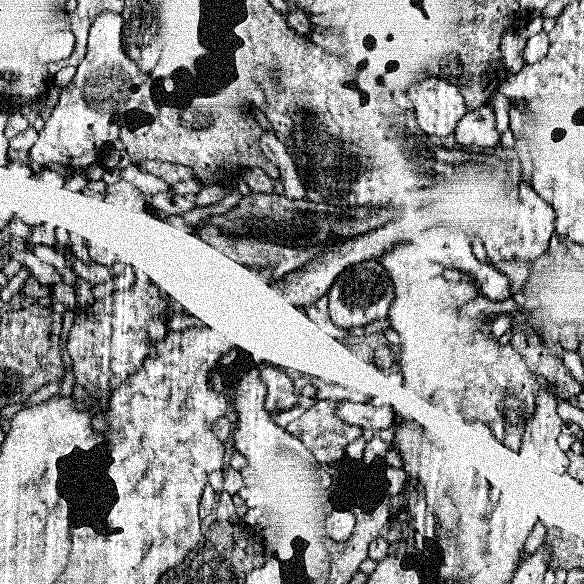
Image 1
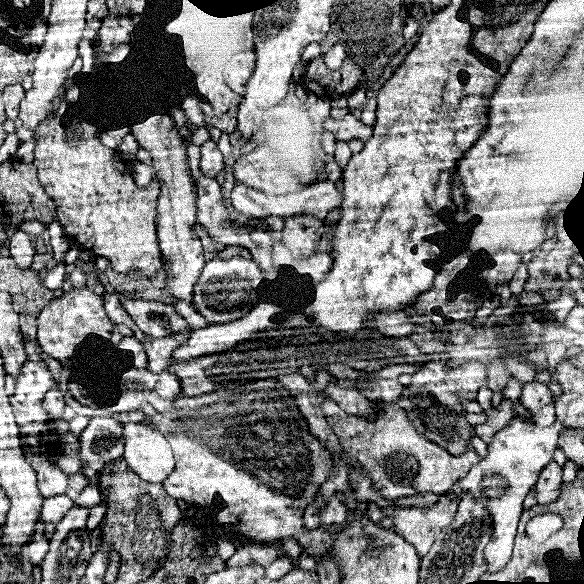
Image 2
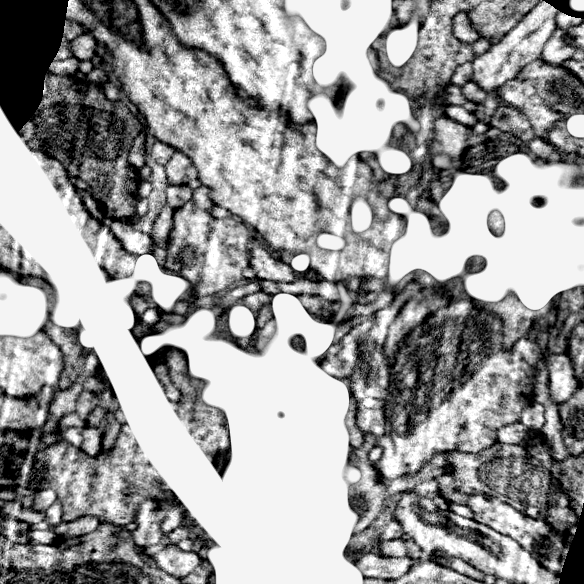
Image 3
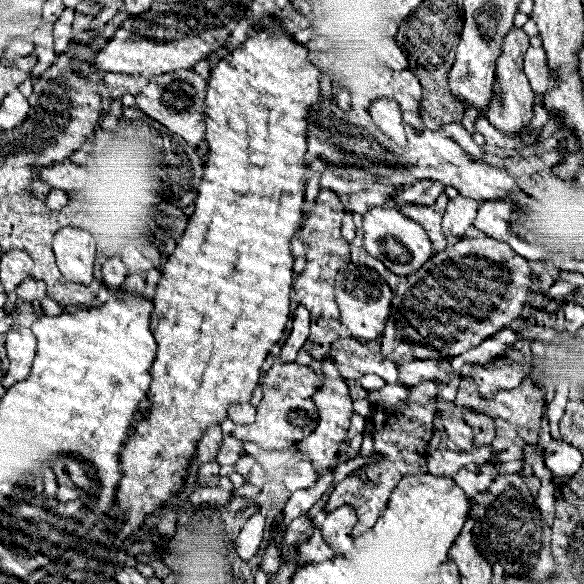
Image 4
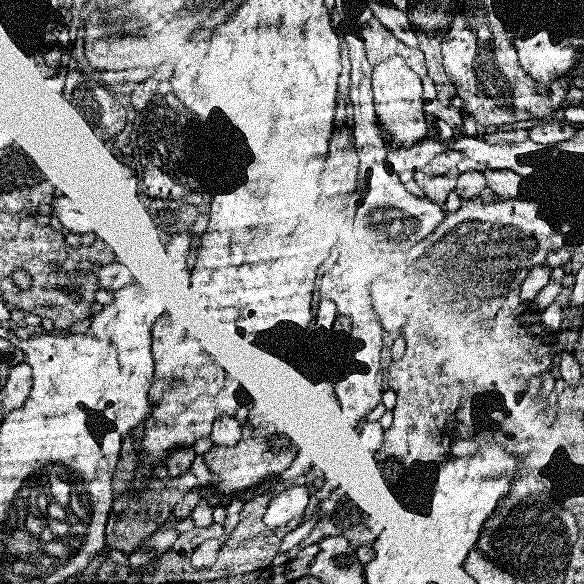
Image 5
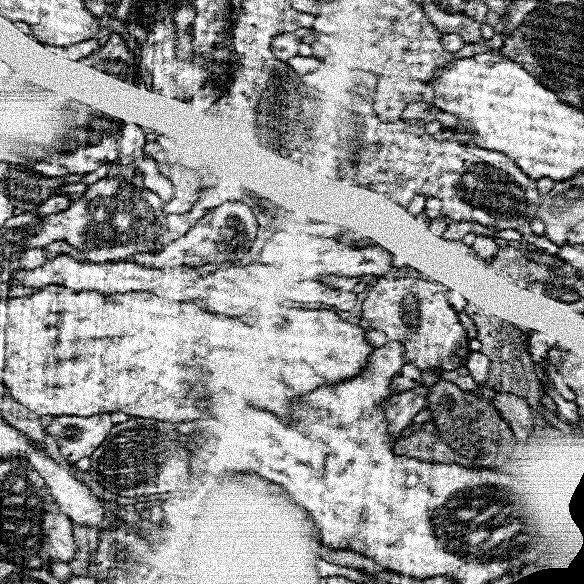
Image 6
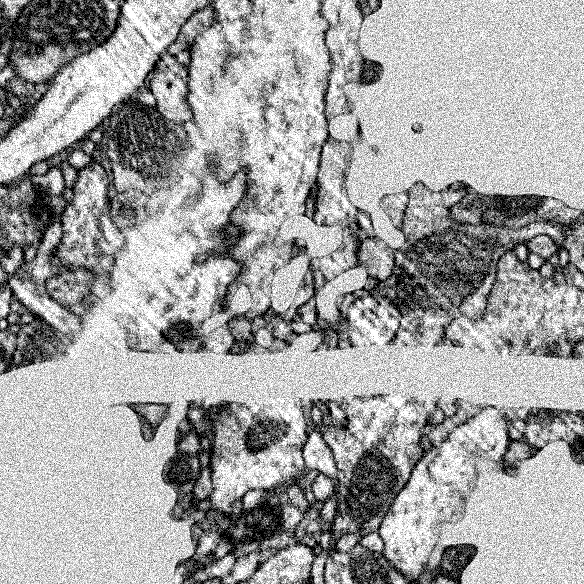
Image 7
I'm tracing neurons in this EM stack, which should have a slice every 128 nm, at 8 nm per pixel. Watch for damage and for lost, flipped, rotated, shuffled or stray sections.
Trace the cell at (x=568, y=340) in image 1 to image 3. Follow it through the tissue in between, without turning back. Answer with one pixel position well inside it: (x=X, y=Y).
(x=176, y=562)

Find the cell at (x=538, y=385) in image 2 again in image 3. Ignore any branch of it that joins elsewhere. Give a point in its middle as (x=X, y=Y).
(x=520, y=46)

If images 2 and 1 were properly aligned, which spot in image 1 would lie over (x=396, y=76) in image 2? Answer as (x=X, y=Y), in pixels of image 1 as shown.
(x=178, y=538)

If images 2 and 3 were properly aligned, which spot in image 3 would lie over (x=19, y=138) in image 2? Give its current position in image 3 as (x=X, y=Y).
(x=49, y=535)

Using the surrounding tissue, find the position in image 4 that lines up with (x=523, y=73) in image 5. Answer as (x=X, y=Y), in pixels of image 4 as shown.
(x=528, y=85)

